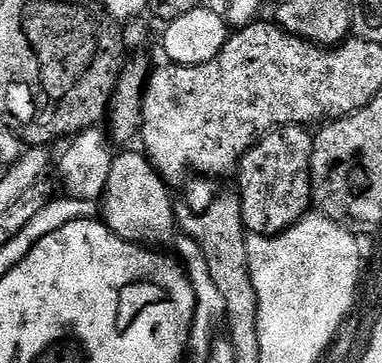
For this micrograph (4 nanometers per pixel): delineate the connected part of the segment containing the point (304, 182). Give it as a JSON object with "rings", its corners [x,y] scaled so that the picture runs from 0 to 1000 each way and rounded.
{"rings":[[[785,344],[707,361],[688,383],[673,386],[668,402],[639,427],[639,444],[623,463],[623,485],[628,482],[623,556],[639,590],[641,628],[662,650],[670,645],[670,653],[720,653],[743,636],[757,636],[772,614],[783,614],[798,592],[809,590],[819,567],[817,408],[822,383],[814,369],[806,375],[796,361],[804,358]]]}

